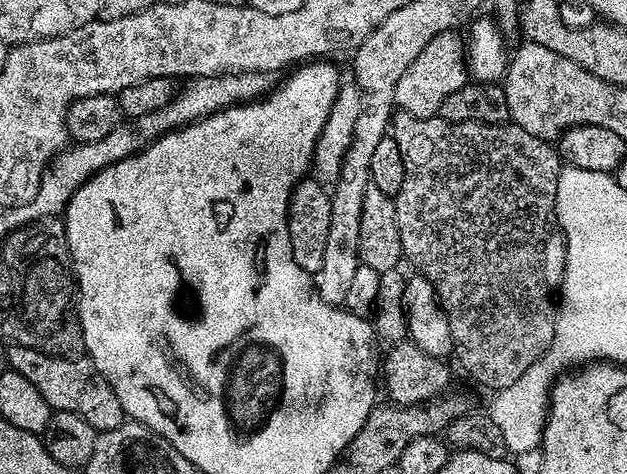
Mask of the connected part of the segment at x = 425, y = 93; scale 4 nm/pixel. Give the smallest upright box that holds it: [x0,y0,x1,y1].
[395,30,468,120]

